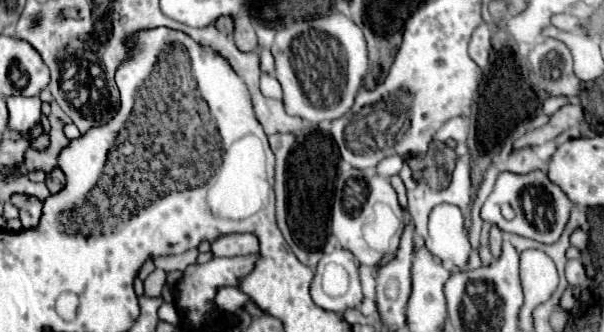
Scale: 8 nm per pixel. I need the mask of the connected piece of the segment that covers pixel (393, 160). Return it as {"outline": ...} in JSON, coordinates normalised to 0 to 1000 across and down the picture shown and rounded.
{"outline":[[[651,464],[651,470],[634,476],[634,482],[624,494],[624,518],[627,518],[627,530],[634,530],[634,536],[647,536],[647,530],[654,530],[654,524],[664,518],[664,500],[667,500],[667,470]]]}

